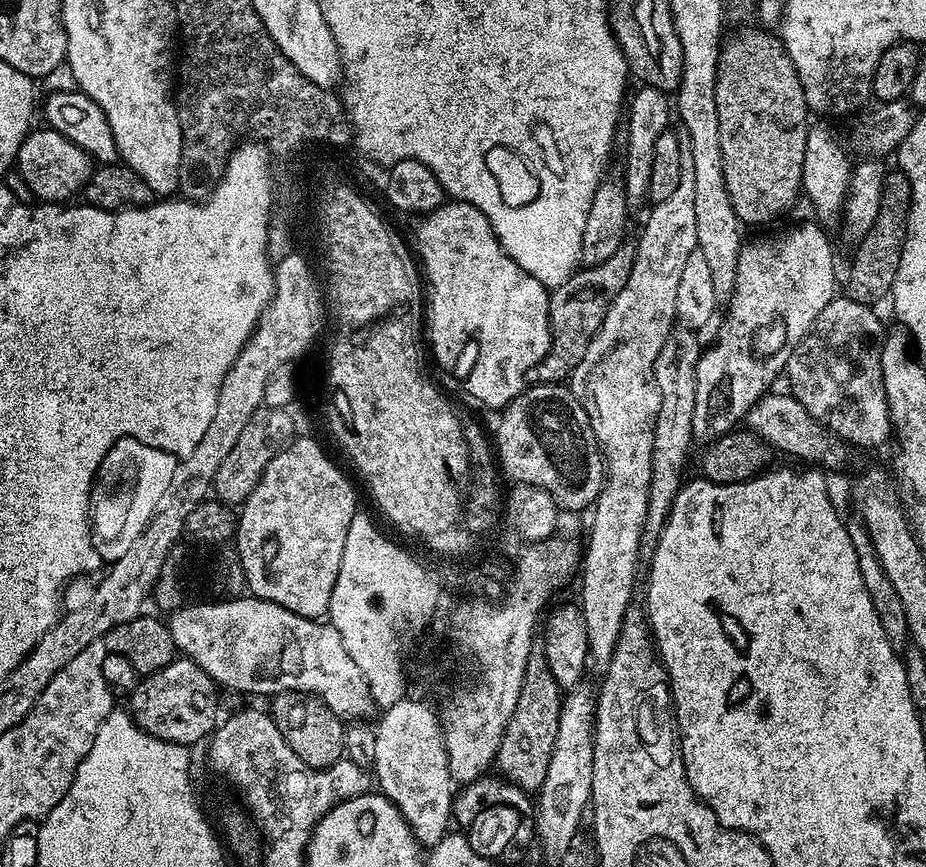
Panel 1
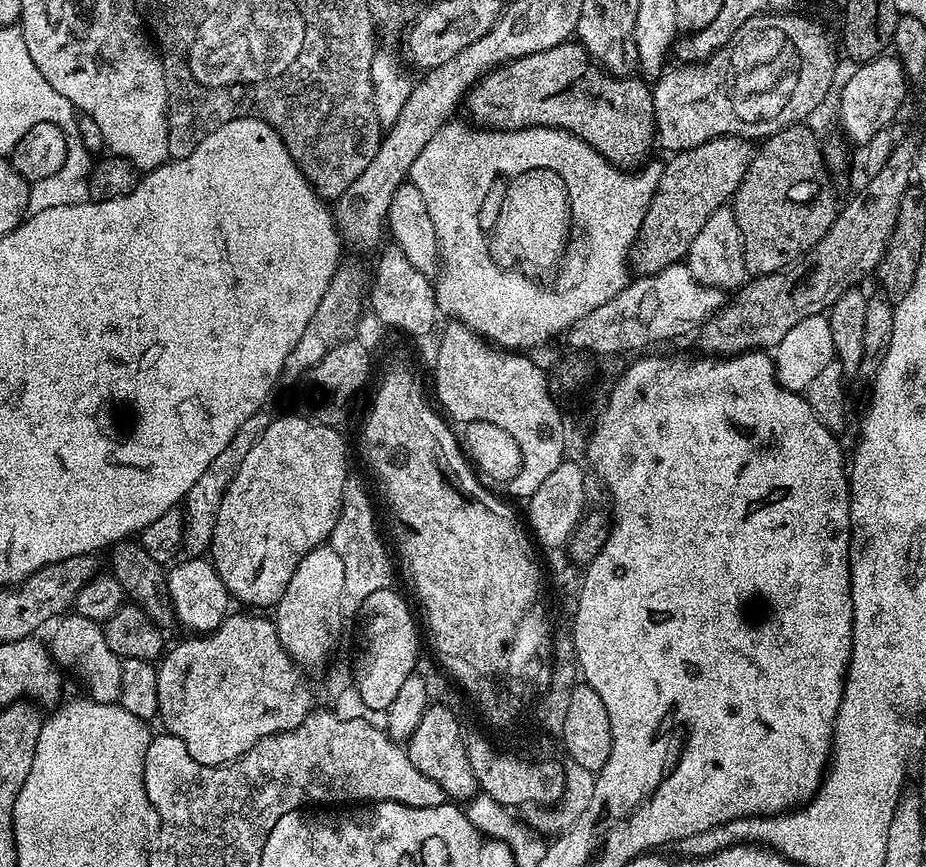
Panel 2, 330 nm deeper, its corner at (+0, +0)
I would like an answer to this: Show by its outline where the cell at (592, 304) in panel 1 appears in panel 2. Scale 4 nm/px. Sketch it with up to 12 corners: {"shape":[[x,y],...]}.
{"shape":[[719,136],[661,167],[630,268],[649,276],[687,257],[754,155]]}

